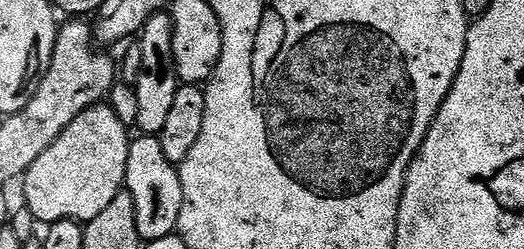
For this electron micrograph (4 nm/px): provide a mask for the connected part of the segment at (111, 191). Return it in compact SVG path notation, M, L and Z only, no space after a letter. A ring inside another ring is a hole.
M100 103L81 111L65 131L29 167L22 178L23 197L25 208L35 216L36 222L50 223L53 221L77 221L86 223L92 221L124 188L127 179L127 147L129 144L128 126L123 125L121 119L117 117L110 105Z

